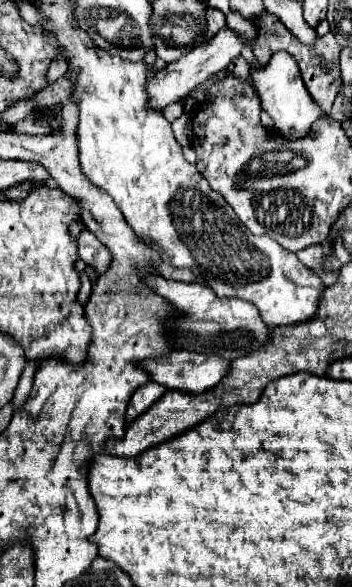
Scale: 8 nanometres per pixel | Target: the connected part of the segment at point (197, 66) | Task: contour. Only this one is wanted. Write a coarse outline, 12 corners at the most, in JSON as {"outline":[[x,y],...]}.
{"outline":[[226,26],[146,80],[150,108],[182,102],[240,56]]}

